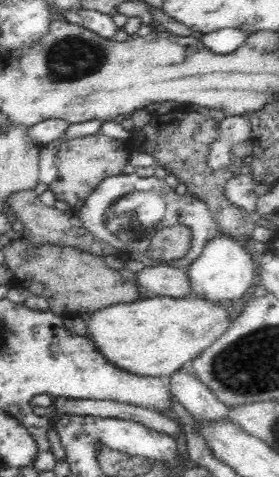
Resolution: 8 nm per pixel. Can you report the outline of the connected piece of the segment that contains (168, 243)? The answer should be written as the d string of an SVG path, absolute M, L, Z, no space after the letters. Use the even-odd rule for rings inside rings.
M176 223L154 233L147 256L156 264L184 259L192 246L192 230Z

